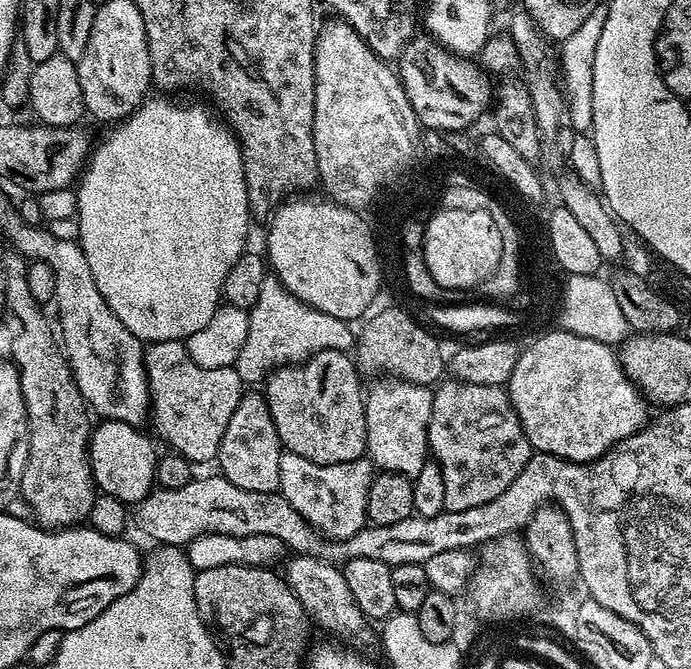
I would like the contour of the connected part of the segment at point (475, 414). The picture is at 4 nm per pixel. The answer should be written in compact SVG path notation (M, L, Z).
M448 378L433 391L432 397L434 406L430 410L428 447L431 459L441 466L445 509L457 512L494 502L494 498L498 498L498 494L502 494L502 490L506 490L506 486L510 486L510 482L514 482L514 478L522 474L534 451L532 443L522 430L522 422L510 402L507 391L498 385L472 385L470 382Z

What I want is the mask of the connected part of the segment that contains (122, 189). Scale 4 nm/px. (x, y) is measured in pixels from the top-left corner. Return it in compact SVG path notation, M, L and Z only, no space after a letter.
M176 98L152 99L145 99L131 116L125 116L115 126L109 127L112 129L105 134L104 144L98 145L97 148L95 145L91 149L88 162L84 165L82 179L75 189L76 216L78 221L80 220L78 243L86 254L86 262L90 262L90 274L94 274L94 282L98 282L98 290L102 290L110 310L118 314L122 326L126 326L130 334L134 334L141 342L158 340L184 342L195 331L206 326L221 307L226 274L230 274L230 266L234 266L234 262L238 262L238 258L246 251L244 243L248 240L248 223L254 219L254 213L248 204L244 159L236 133L211 107L208 109L200 104L179 104Z

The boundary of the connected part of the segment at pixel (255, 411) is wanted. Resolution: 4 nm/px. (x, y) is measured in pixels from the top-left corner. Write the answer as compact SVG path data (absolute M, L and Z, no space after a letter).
M256 390L245 391L238 402L238 410L230 414L230 426L226 426L226 434L220 443L218 472L234 482L234 486L242 486L242 490L274 492L280 486L279 462L282 445L278 430L274 430L274 418L270 418L270 406L259 391L254 391Z

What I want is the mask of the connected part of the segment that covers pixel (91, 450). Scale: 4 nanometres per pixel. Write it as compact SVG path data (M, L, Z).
M101 419L99 423L97 428L95 425L91 429L88 441L88 456L92 460L92 479L103 495L116 496L123 504L135 506L147 498L150 489L156 484L158 451L156 452L155 446L143 436L143 431L139 427L117 420Z

